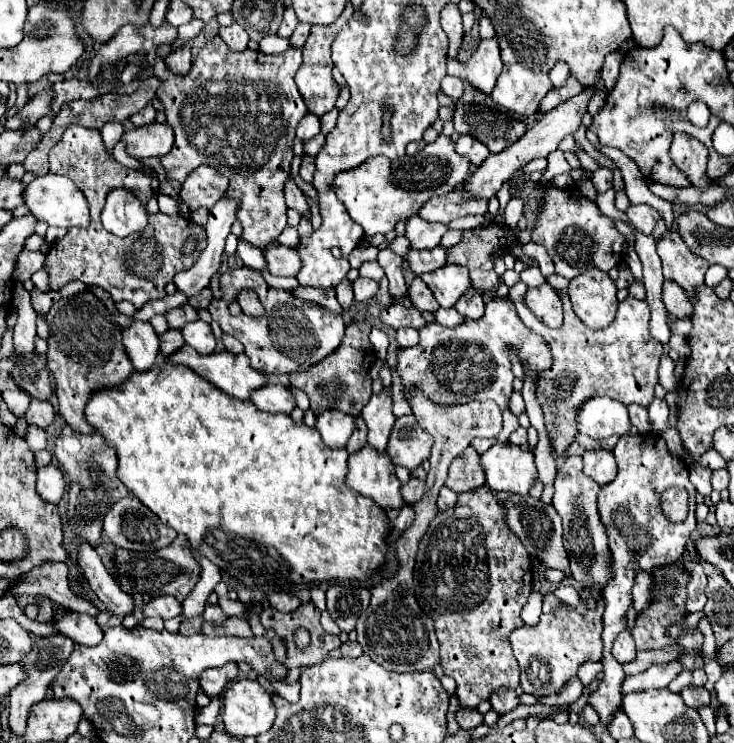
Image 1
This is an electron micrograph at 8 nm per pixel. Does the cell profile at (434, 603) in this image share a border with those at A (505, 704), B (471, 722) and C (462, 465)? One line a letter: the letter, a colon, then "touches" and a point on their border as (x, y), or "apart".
A: touches (499, 687)
B: touches (468, 707)
C: touches (472, 489)

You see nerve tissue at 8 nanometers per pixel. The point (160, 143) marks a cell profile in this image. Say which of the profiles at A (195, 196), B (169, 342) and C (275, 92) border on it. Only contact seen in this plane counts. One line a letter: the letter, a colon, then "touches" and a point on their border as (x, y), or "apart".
A: apart
B: apart
C: touches (173, 138)

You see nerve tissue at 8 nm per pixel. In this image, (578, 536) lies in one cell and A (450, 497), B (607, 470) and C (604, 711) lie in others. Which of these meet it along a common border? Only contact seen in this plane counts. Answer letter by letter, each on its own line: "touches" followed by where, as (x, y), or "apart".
A: apart
B: touches (587, 474)
C: touches (606, 536)

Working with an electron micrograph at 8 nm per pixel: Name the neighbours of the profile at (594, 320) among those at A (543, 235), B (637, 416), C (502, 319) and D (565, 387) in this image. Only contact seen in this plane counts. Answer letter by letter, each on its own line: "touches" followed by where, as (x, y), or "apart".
A: touches (589, 270)
B: apart
C: apart
D: touches (583, 322)

